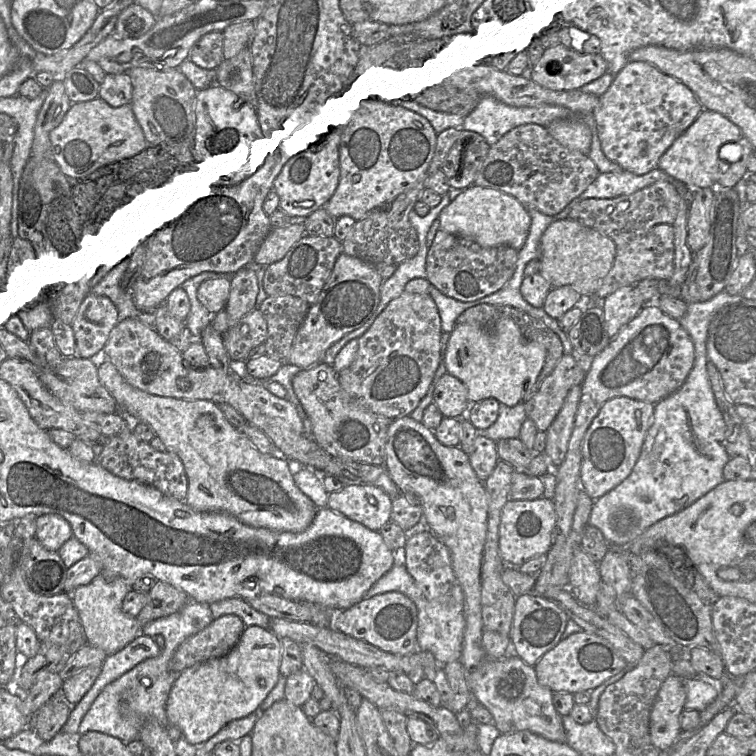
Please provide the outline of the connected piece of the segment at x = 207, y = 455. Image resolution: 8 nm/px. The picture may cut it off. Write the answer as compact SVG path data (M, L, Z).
M105 357L98 360L98 376L133 422L149 424L168 452L177 455L188 478L186 504L199 512L223 512L254 528L275 532L305 531L319 510L295 484L295 466L280 454L260 452L233 427L209 400L161 397L130 385Z

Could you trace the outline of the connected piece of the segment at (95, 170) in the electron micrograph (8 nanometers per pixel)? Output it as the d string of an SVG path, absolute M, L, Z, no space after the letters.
M100 97L92 101L73 104L62 123L51 132L50 140L53 149L53 159L62 172L67 178L74 178L80 181L96 180L107 175L114 168L119 167L119 164L114 163L130 159L149 147L132 106L113 107Z

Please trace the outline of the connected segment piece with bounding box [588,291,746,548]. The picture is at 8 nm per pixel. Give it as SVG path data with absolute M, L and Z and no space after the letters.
M722 291L707 301L689 303L685 315L678 320L694 344L695 359L692 370L680 389L655 404L653 423L630 475L609 493L593 502L588 525L600 529L612 548L626 548L647 528L689 507L724 481L723 469L730 459L724 446L726 425L708 377L706 342L709 324L714 314L724 306L742 299L746 298Z

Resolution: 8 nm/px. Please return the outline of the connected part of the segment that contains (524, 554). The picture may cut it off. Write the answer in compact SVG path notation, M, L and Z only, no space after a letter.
M509 499L504 505L499 525L499 553L506 565L519 567L535 556L546 555L552 545L556 516L551 499Z

